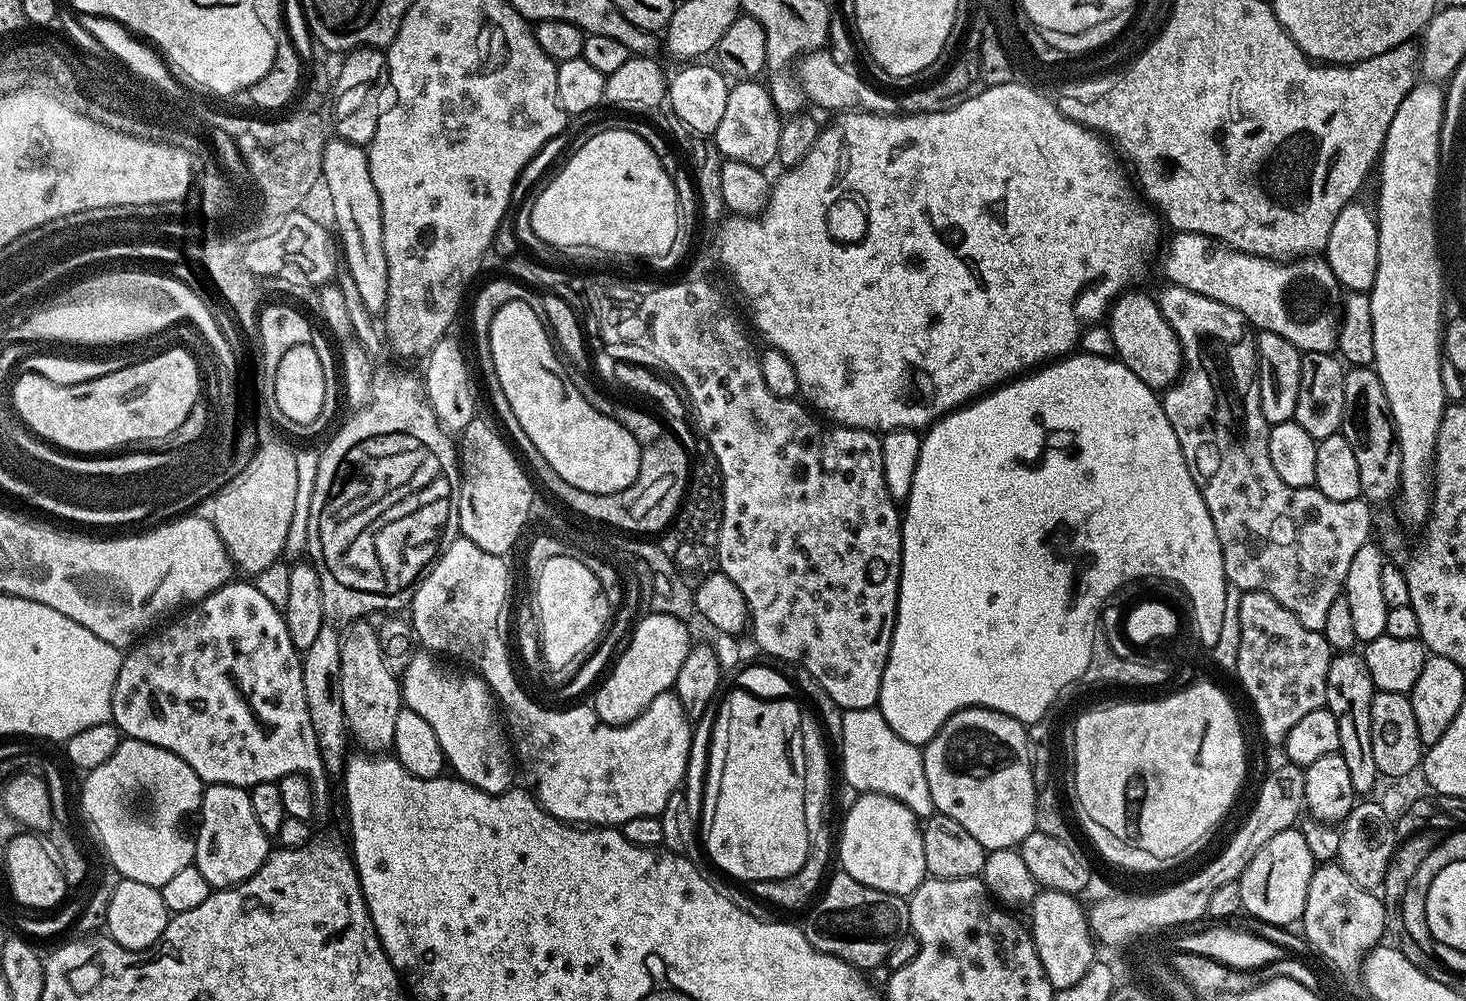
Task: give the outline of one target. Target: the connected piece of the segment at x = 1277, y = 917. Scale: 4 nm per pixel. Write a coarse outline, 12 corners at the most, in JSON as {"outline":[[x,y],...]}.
{"outline":[[1293,826],[1250,858],[1242,909],[1264,924],[1303,921],[1314,861]]}

